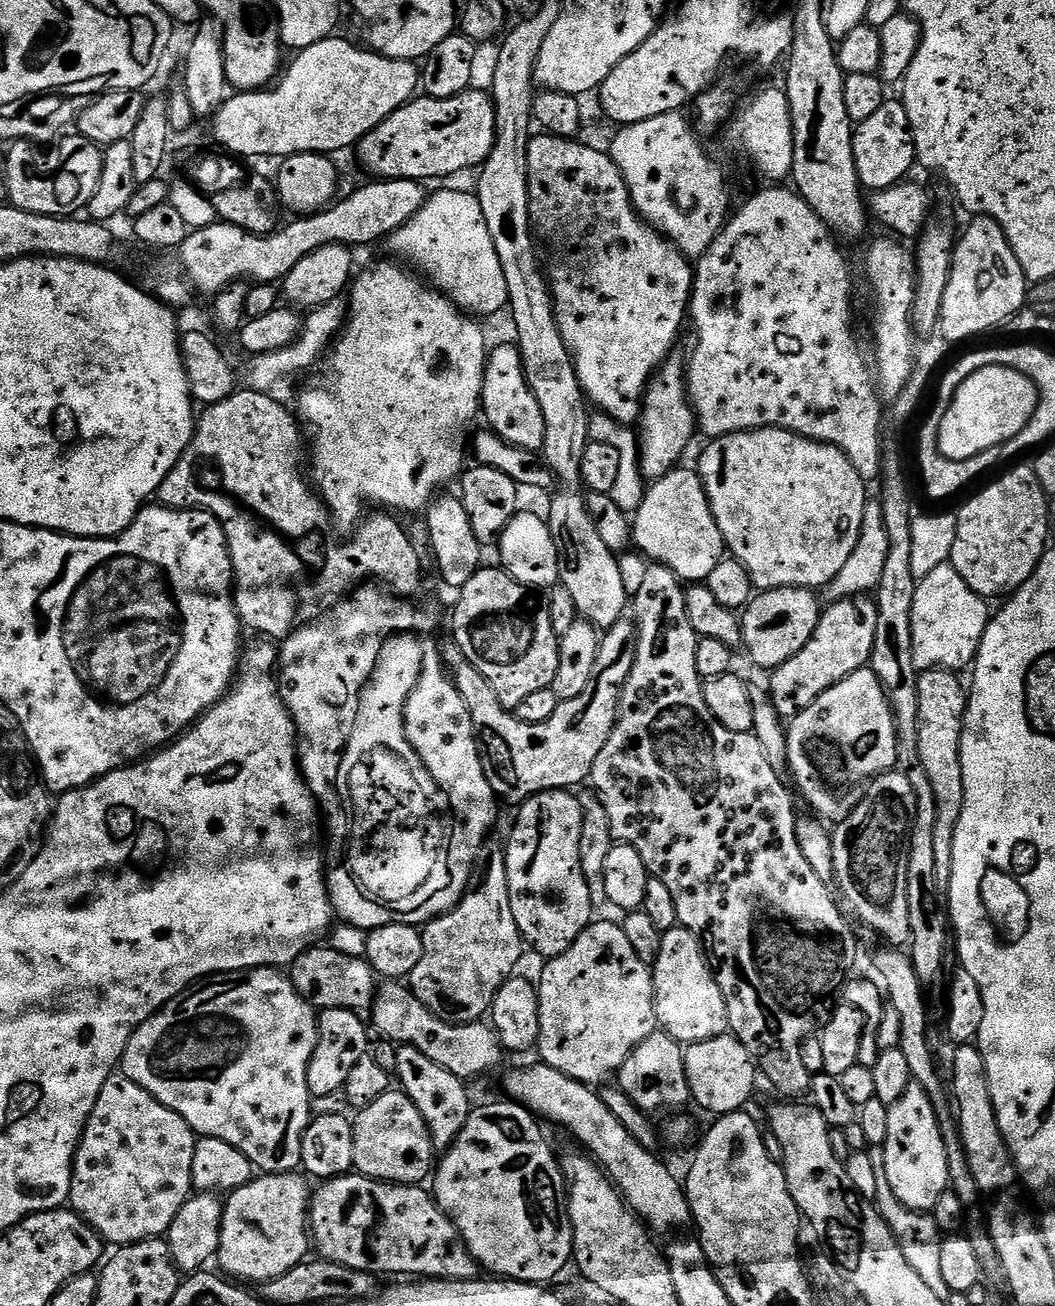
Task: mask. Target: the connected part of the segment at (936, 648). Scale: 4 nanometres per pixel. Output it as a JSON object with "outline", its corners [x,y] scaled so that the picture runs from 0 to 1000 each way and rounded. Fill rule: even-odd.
{"outline":[[[901,431],[888,433],[882,436],[882,440],[871,442],[864,468],[864,497],[868,512],[872,515],[883,511],[917,512],[924,506],[936,482],[936,462],[934,457],[916,449],[912,440],[908,440]]]}

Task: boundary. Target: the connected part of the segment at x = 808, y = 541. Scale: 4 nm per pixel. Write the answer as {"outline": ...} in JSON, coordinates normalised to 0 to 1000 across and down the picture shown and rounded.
{"outline":[[[717,328],[713,331],[706,331],[696,334],[682,335],[681,338],[671,338],[667,343],[667,353],[662,356],[664,368],[667,371],[669,381],[675,388],[677,400],[681,400],[681,406],[684,406],[686,419],[692,423],[693,428],[703,430],[713,443],[714,451],[727,452],[730,450],[764,450],[777,452],[782,449],[791,440],[798,436],[806,424],[809,423],[811,413],[817,404],[817,395],[821,379],[821,369],[811,364],[809,357],[791,342],[767,338],[763,334],[752,334],[743,328]]]}

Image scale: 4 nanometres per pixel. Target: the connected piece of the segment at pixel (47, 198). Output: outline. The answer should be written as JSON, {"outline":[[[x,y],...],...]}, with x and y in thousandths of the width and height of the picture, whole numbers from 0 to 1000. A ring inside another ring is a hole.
{"outline":[[[67,103],[53,109],[58,110],[45,112],[50,113],[43,116],[30,109],[15,109],[9,113],[11,114],[8,116],[8,123],[2,126],[2,131],[6,133],[10,158],[37,165],[58,167],[71,166],[75,159],[76,162],[82,160],[89,145],[93,145],[93,136],[97,136],[99,117],[96,111],[85,109],[81,104]]]}

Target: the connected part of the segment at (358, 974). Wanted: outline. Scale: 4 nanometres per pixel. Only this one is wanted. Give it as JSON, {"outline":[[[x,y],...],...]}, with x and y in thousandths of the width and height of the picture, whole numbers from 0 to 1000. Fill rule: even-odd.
{"outline":[[[314,724],[293,725],[275,740],[275,750],[281,760],[300,773],[308,772],[332,772],[335,773],[352,773],[353,763],[356,762],[358,748],[349,736],[344,734],[332,734],[320,730]]]}

